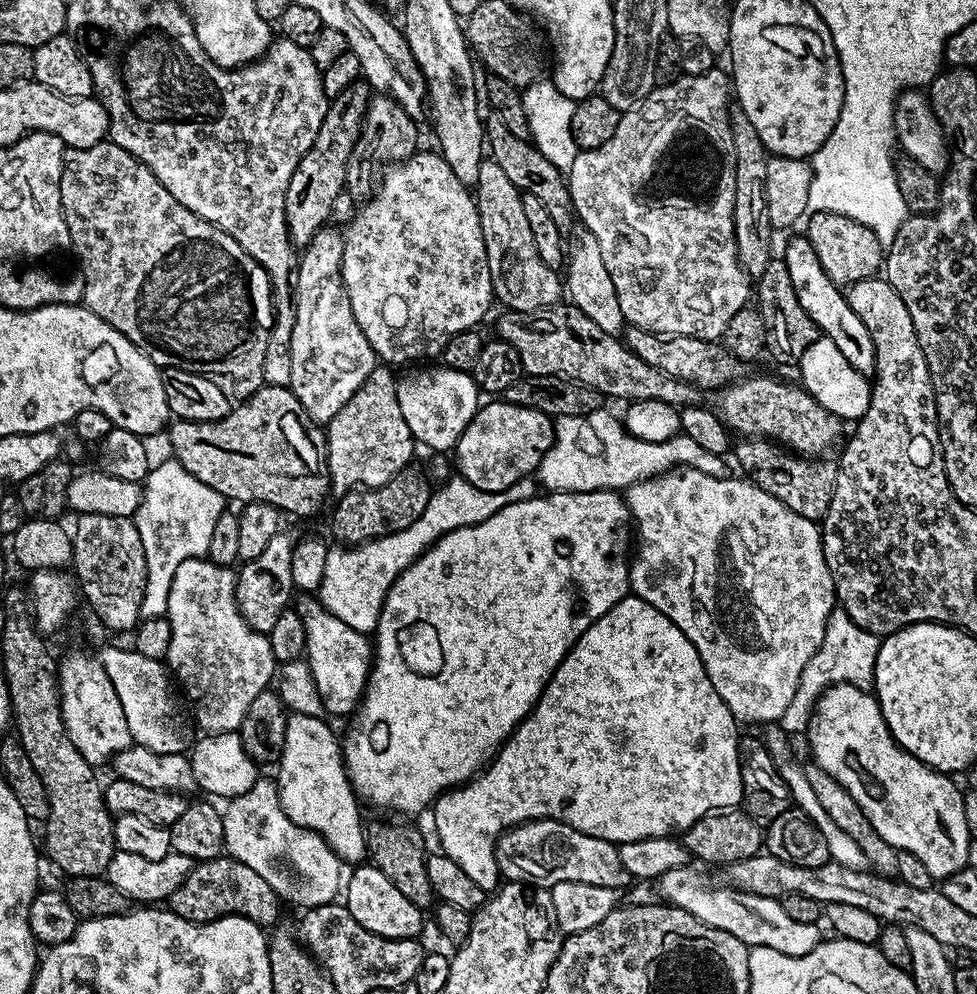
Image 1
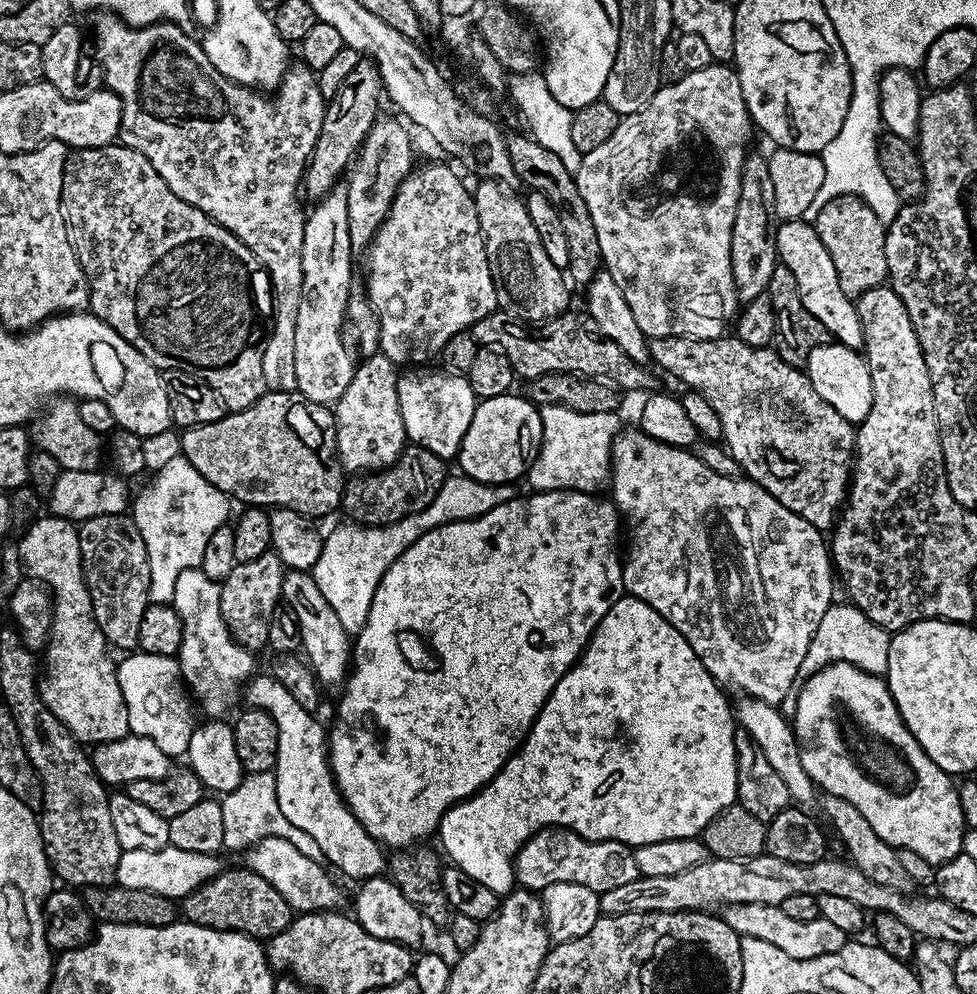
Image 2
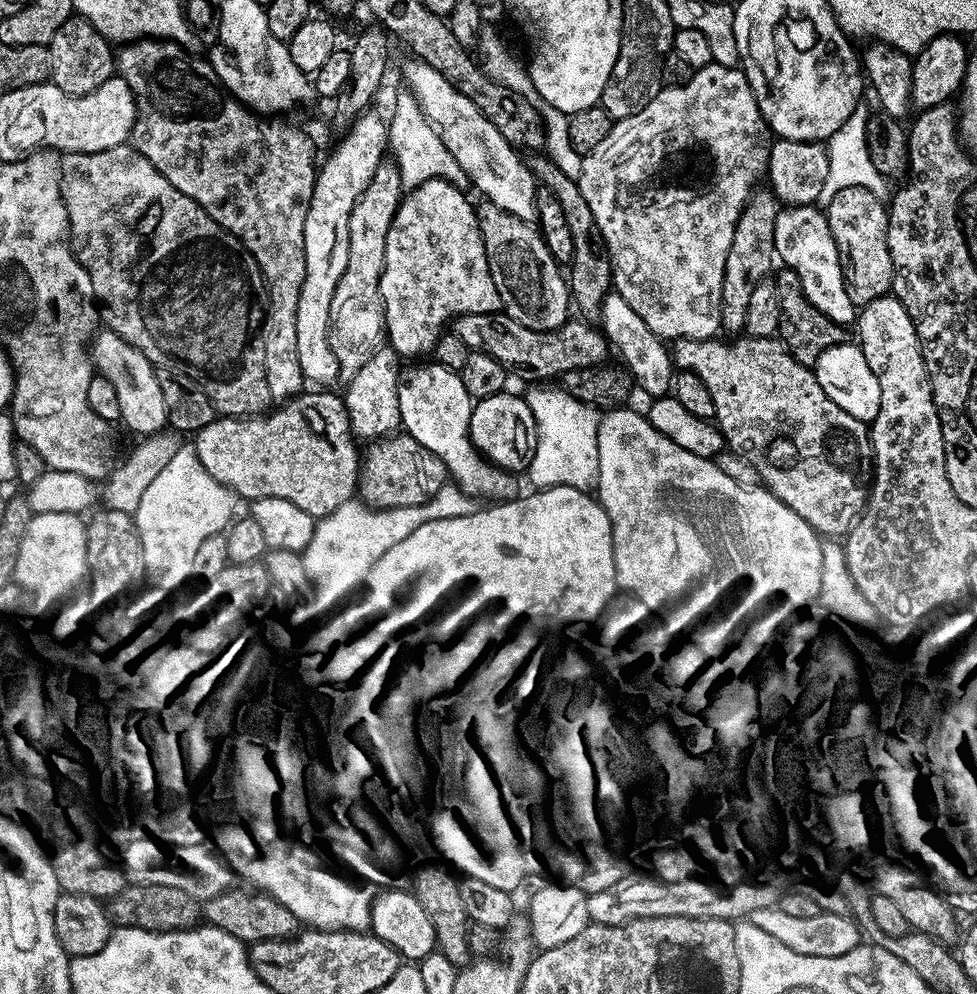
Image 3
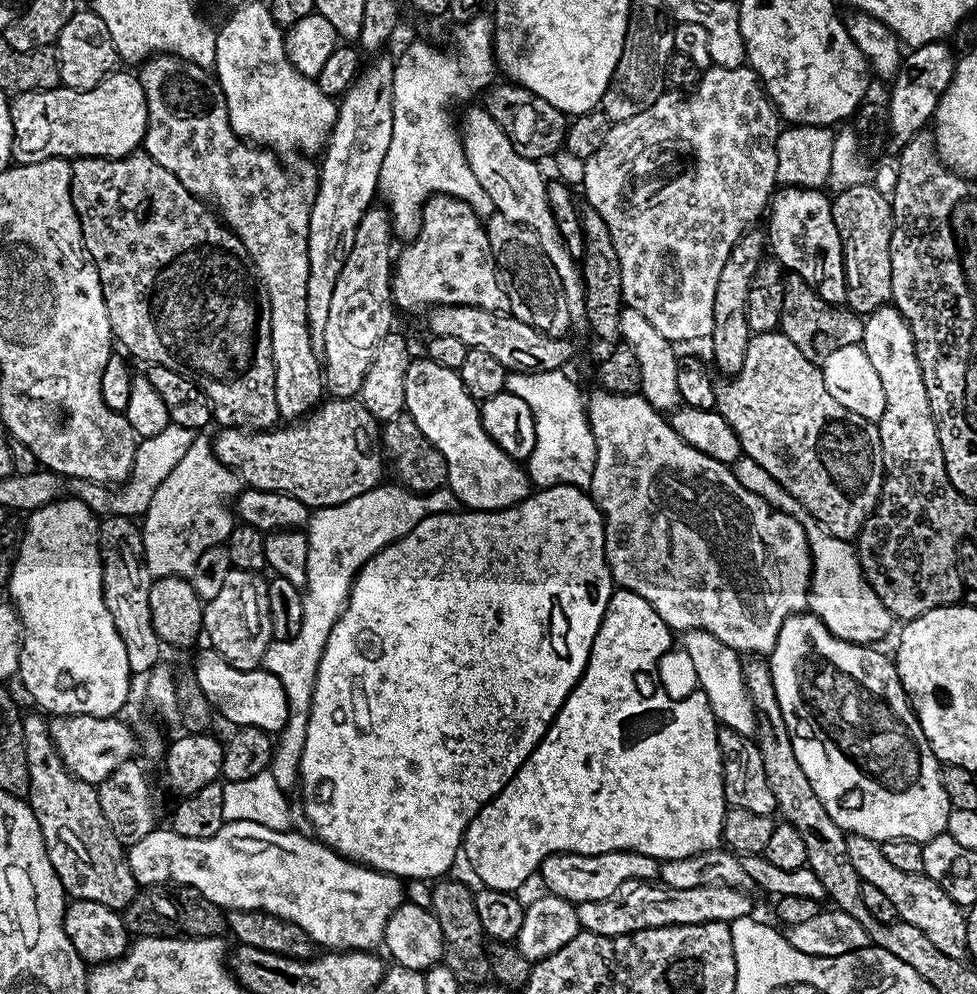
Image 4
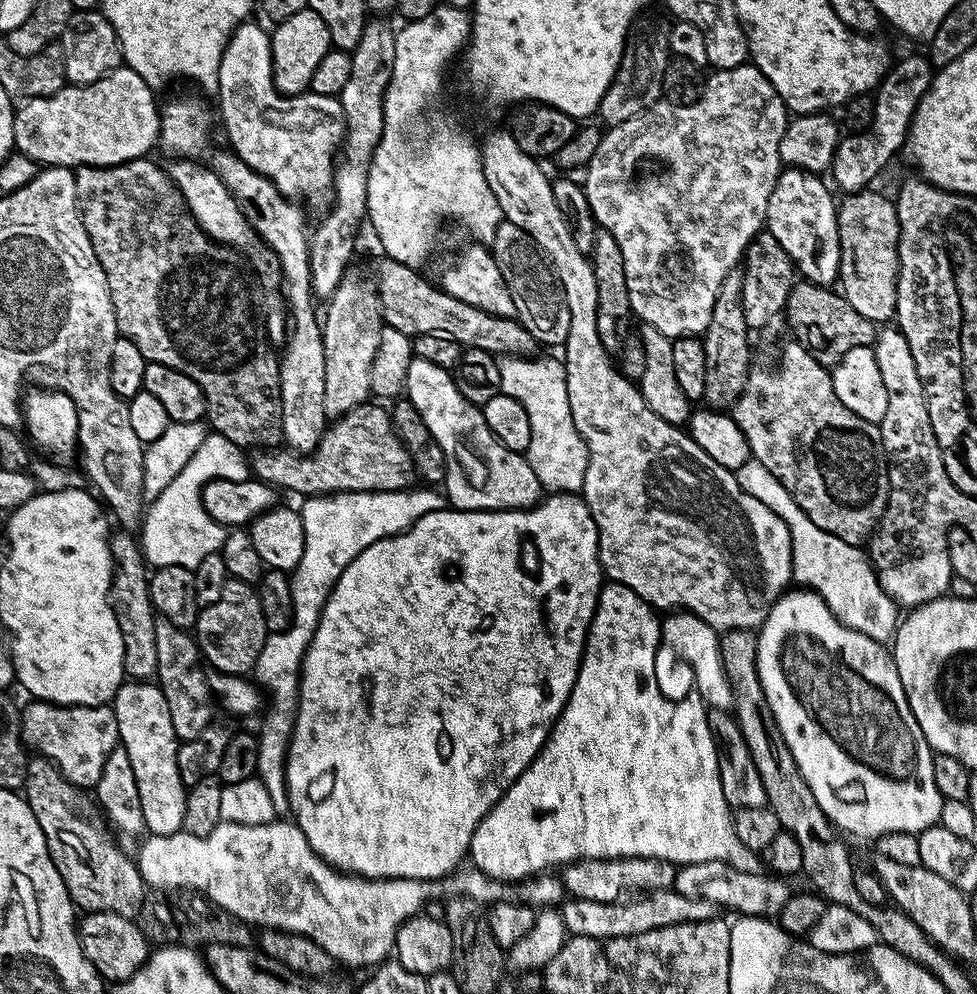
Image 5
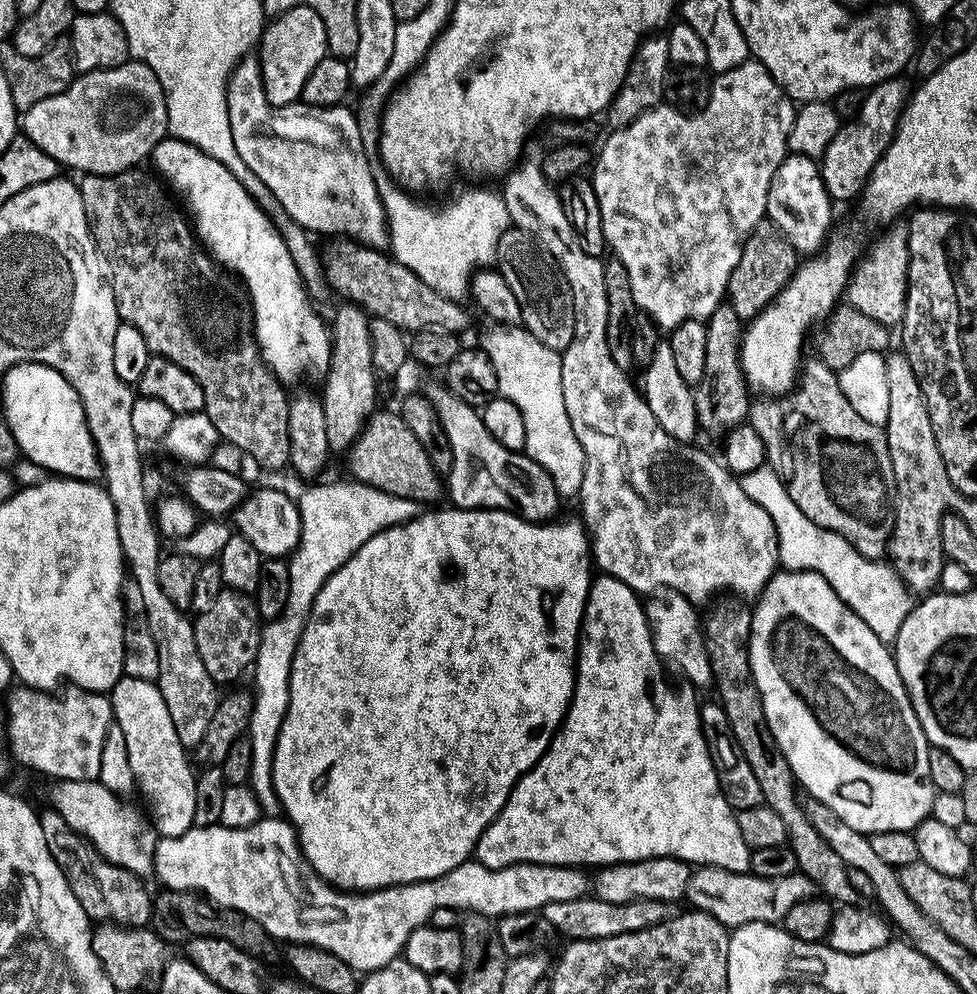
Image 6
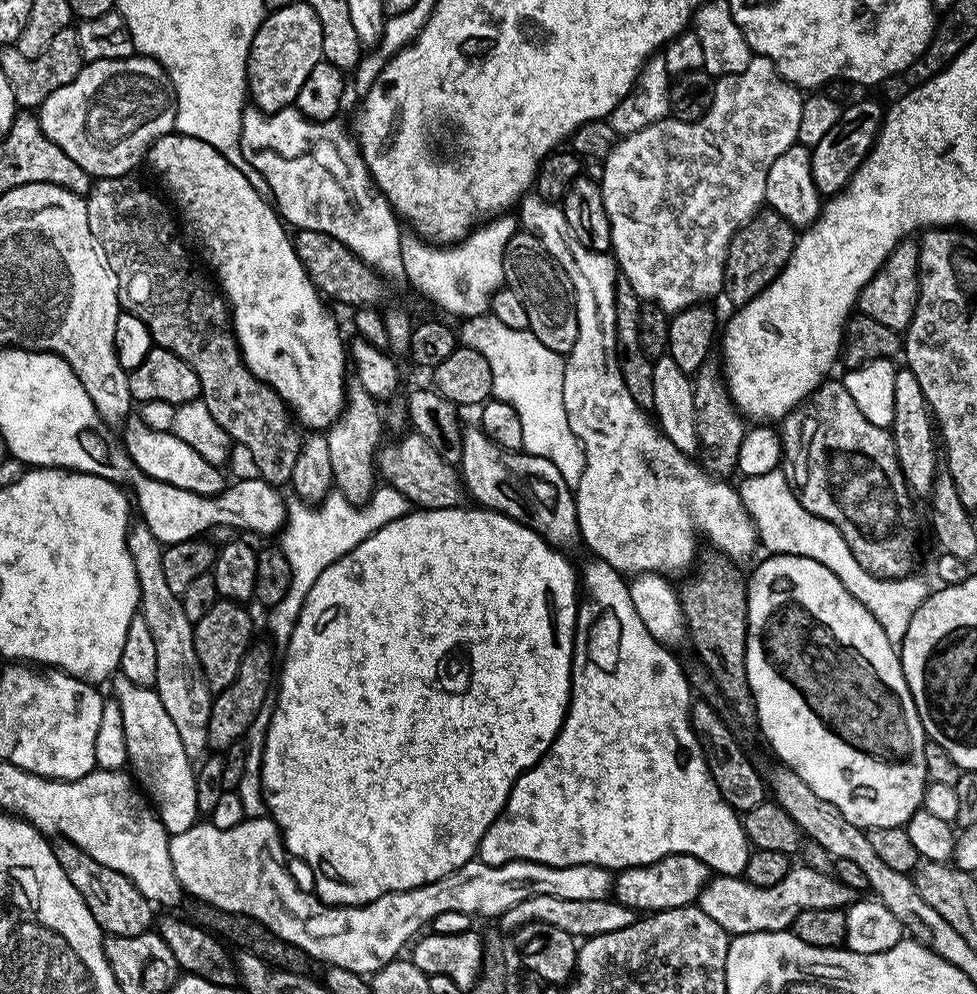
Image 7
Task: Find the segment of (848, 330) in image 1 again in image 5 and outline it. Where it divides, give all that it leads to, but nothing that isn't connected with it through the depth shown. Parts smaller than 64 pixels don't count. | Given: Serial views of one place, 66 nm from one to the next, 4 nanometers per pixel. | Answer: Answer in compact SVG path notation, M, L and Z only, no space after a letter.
M785 167L766 206L766 231L775 238L778 246L782 246L782 250L786 250L803 279L821 286L832 286L840 274L840 235L836 221L838 200L832 197L833 189L820 180L823 179L815 172Z

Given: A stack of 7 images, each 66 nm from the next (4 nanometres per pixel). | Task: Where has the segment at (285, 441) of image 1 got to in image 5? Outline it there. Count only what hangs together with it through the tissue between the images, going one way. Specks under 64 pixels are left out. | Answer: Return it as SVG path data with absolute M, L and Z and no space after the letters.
M369 402L367 404L360 404L356 408L351 408L344 416L333 419L328 427L324 430L324 436L318 442L318 446L313 452L301 454L291 450L260 450L255 453L256 457L251 457L250 472L255 479L262 480L269 485L275 486L277 489L284 490L289 488L292 492L301 492L301 497L311 498L314 496L327 496L333 492L397 492L403 488L411 488L417 483L418 473L416 471L416 462L412 458L412 453L408 451L408 447L401 440L399 434L396 433L396 428L392 425L392 417L387 407L383 408L383 403Z

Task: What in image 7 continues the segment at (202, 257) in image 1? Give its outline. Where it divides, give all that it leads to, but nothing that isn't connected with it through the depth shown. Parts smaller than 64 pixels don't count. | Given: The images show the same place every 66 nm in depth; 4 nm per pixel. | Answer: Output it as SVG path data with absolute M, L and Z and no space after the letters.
M129 174L97 179L86 197L90 230L98 238L102 250L106 250L106 258L116 275L116 292L120 295L121 309L133 312L135 316L142 318L142 322L146 322L155 347L178 354L178 358L182 358L182 362L186 362L186 366L190 366L190 370L198 374L200 394L206 410L217 417L228 412L228 435L252 455L255 475L268 484L287 485L294 474L294 462L298 462L301 433L296 433L297 425L284 399L246 366L236 341L236 333L232 330L232 313L228 302L219 287L209 277L208 281L188 261L188 252L184 249L183 242L175 236L176 224L172 221L173 213L169 205L164 205L146 185L139 184L134 177L135 175Z

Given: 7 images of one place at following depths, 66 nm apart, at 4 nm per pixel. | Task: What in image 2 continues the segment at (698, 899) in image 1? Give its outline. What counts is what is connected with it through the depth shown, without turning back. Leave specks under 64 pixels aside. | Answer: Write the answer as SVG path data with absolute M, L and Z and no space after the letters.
M733 904L722 912L722 918L739 936L762 938L762 942L770 942L770 946L778 946L782 954L790 954L790 958L809 960L822 954L834 954L849 943L849 933L838 930L830 922L822 919L814 921L799 921L784 914L779 906L765 904Z

